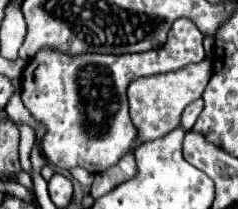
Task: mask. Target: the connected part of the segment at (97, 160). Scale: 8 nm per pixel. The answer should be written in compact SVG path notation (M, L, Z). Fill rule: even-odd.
M189 18L175 20L169 40L159 50L141 54L77 54L69 56L55 48L41 48L21 74L21 100L25 108L47 126L43 152L47 160L71 170L81 166L93 174L115 166L137 144L137 128L129 118L127 84L159 70L179 70L205 58L203 34Z

